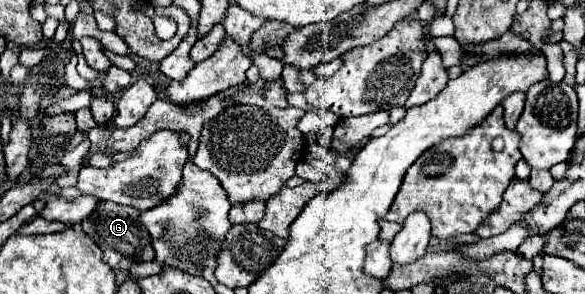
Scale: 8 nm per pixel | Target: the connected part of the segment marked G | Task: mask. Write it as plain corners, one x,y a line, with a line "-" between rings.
107,200
99,202
99,208
95,214
91,214
83,224
83,232
89,234
103,250
103,260
115,270
115,272
129,272
133,264
155,260
155,248
151,244
151,236
147,228
139,222
139,212
131,206
113,204

